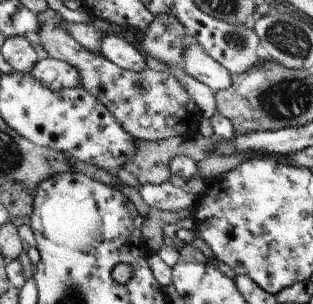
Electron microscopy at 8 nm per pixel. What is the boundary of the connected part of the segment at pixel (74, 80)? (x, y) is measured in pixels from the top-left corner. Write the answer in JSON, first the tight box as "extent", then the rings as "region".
{"extent":[30,57,81,91],"region":[[[47,57],[38,60],[37,65],[30,71],[33,79],[43,83],[52,91],[59,91],[81,85],[81,71],[71,63]]]}

